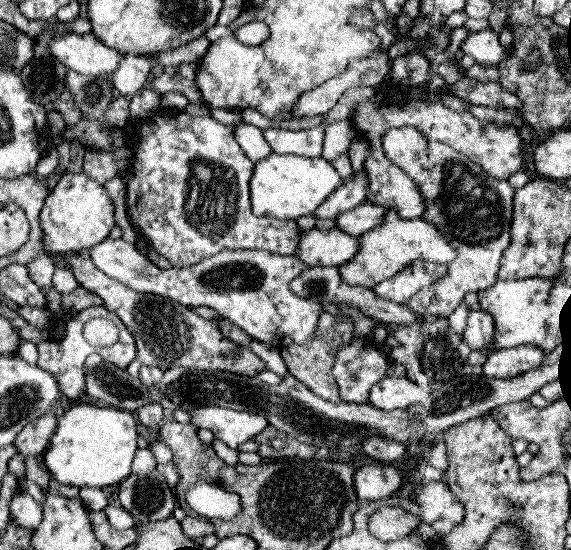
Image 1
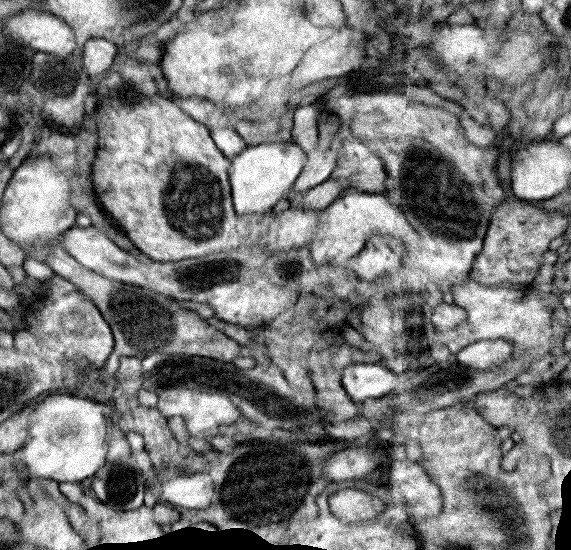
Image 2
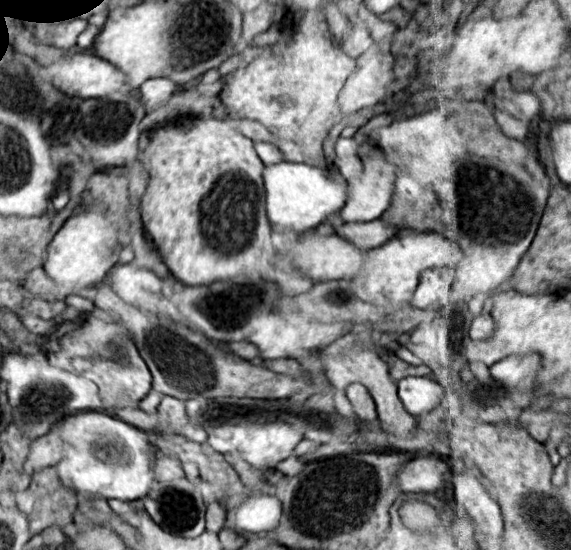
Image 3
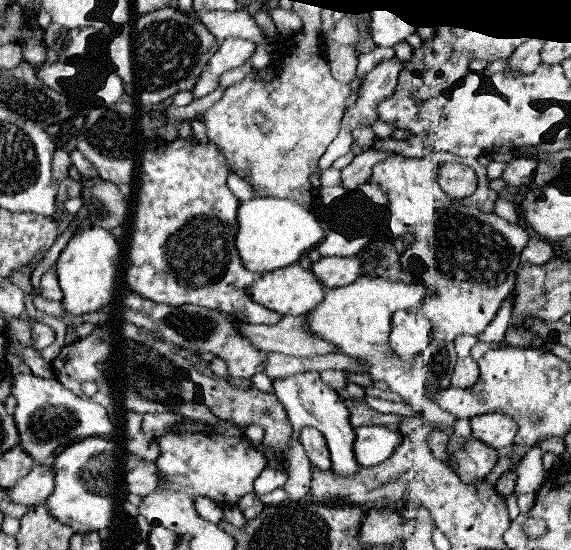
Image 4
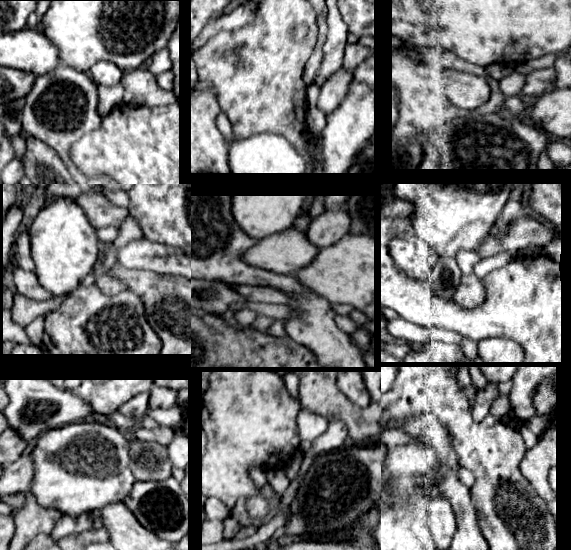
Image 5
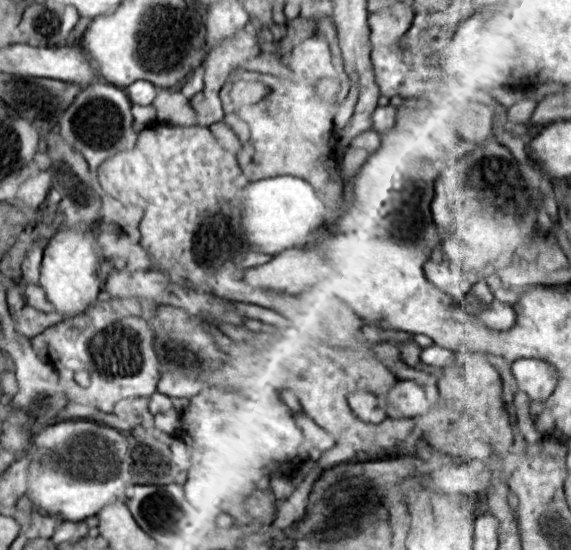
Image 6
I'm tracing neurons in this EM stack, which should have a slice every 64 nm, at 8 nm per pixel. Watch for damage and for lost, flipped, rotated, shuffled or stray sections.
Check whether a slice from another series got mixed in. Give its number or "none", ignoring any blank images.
none

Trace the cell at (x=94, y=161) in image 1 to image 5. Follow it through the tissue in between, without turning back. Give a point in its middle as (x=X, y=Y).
(x=100, y=211)

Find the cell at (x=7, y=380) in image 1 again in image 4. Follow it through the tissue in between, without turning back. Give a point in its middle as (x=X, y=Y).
(x=49, y=416)

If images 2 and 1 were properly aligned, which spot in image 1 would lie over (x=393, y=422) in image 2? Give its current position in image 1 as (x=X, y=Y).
(x=421, y=435)

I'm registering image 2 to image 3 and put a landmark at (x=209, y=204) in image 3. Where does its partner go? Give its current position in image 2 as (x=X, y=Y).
(x=172, y=201)

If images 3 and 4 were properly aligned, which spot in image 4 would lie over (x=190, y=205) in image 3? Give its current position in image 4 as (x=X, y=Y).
(x=158, y=240)

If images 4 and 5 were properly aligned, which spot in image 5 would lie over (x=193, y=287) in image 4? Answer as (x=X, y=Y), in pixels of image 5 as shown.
(x=205, y=258)

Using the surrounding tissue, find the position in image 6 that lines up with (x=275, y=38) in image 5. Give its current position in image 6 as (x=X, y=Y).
(x=302, y=89)

